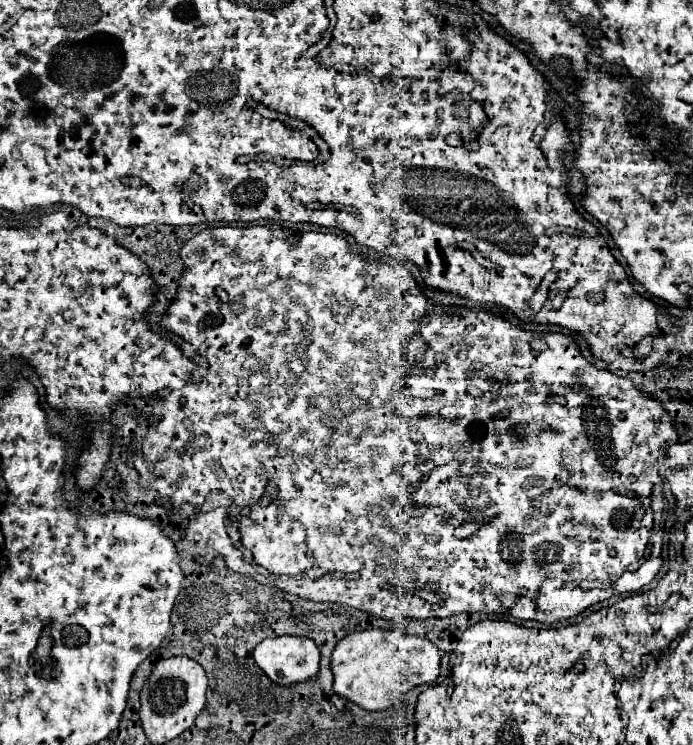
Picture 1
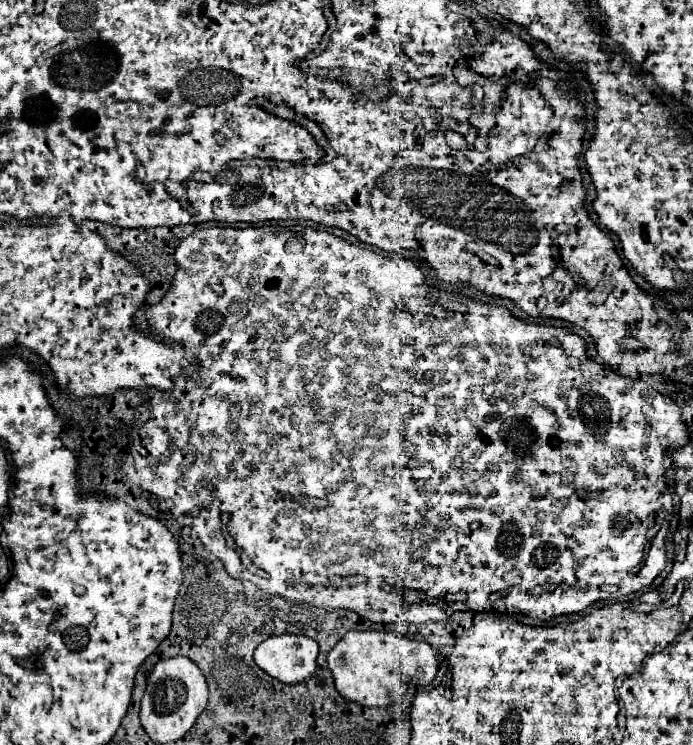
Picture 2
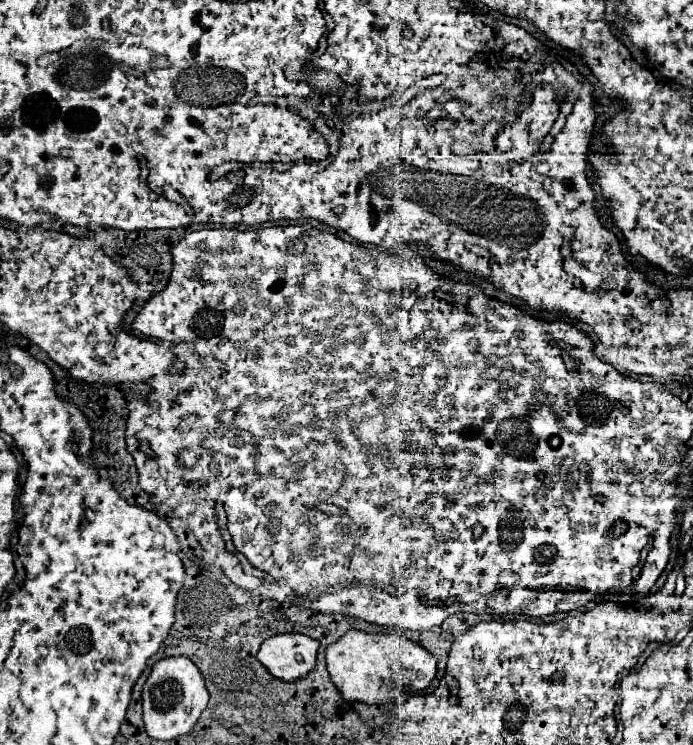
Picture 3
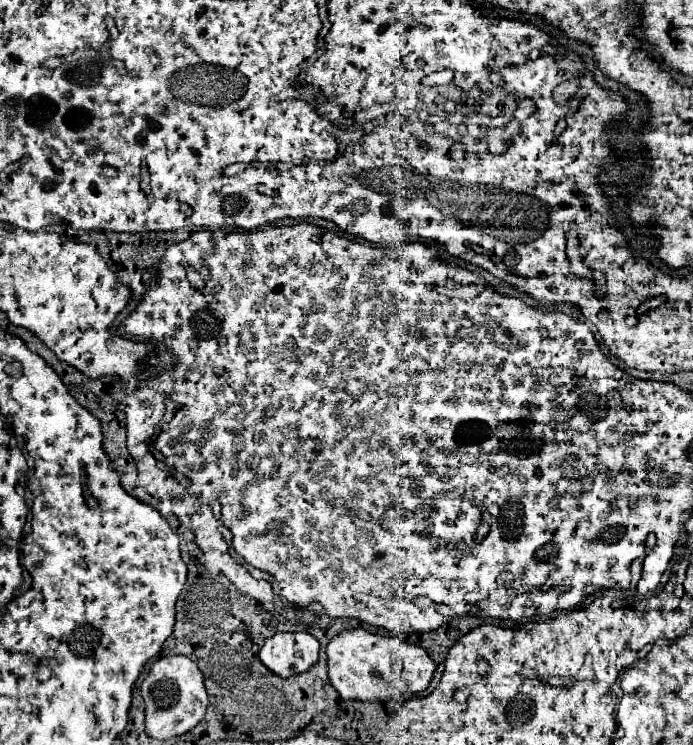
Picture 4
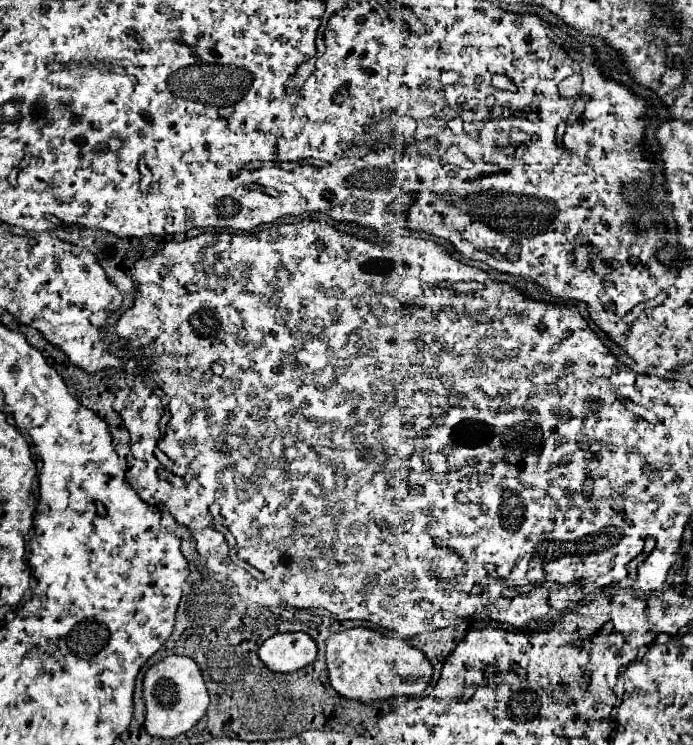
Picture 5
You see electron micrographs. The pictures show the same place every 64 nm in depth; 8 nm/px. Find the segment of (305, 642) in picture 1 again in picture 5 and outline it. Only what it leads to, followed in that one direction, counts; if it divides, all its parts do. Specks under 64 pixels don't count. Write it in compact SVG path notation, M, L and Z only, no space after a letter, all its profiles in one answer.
M286 632L270 636L258 650L260 660L272 670L290 674L306 668L316 660L318 646L304 632Z

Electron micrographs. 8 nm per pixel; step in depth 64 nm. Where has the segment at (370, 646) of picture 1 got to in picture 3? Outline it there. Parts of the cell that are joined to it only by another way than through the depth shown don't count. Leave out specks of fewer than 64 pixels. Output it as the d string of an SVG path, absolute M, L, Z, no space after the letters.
M348 630L326 650L326 668L346 702L386 704L406 690L424 690L436 676L436 658L420 644L392 634Z

